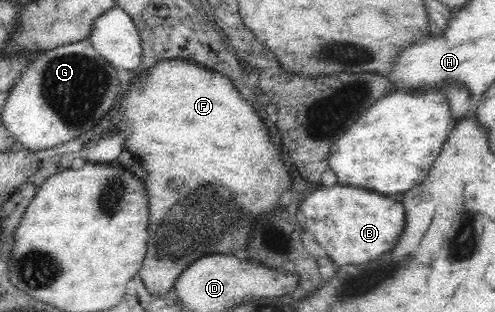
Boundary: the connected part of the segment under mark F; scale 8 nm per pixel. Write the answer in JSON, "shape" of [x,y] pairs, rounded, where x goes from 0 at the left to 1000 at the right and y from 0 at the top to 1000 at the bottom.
{"shape":[[[370,192],[319,199],[301,218],[289,282],[261,276],[257,288],[244,288],[236,340],[248,346],[240,353],[248,372],[224,378],[216,410],[253,436],[253,481],[277,494],[297,551],[289,583],[301,638],[299,792],[279,878],[305,949],[329,949],[349,926],[362,878],[400,827],[414,814],[467,814],[471,801],[487,801],[487,776],[479,769],[499,763],[503,705],[519,686],[535,686],[535,667],[564,647],[568,615],[584,609],[586,551],[570,522],[564,481],[543,446],[543,423],[515,346],[455,244],[422,218],[378,205]]]}

